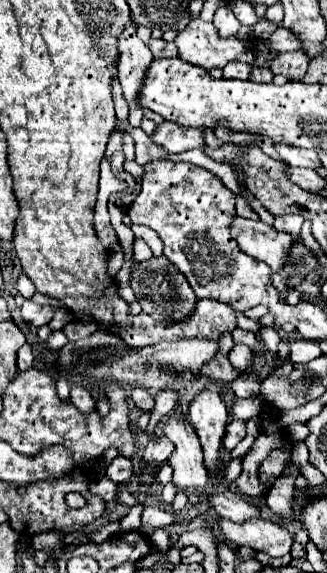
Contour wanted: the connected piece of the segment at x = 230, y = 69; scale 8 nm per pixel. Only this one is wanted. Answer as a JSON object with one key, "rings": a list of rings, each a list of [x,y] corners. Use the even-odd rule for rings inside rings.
{"rings":[[[233,61],[233,63],[227,63],[223,67],[223,77],[227,79],[249,79],[249,73],[251,73],[251,65],[247,63],[239,63],[239,61]]]}

